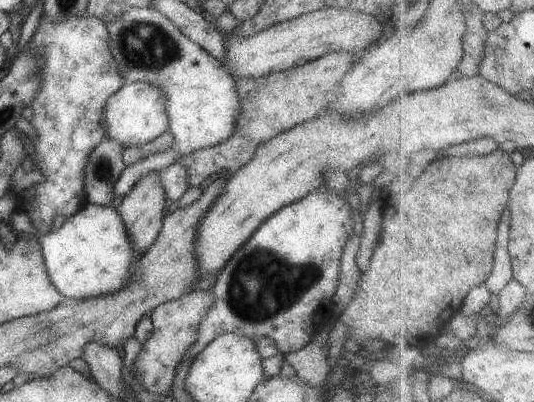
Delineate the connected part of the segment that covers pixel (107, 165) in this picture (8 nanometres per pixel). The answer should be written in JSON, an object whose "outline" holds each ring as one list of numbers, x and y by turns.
{"outline":[[109,137,101,140,90,152,83,168,82,180,86,203,114,205,113,184,123,171,120,143]]}

